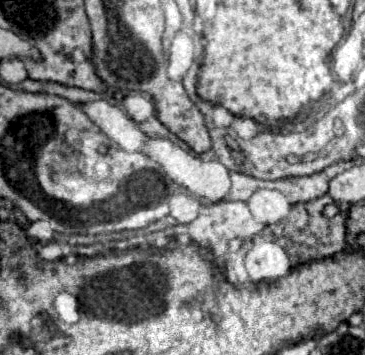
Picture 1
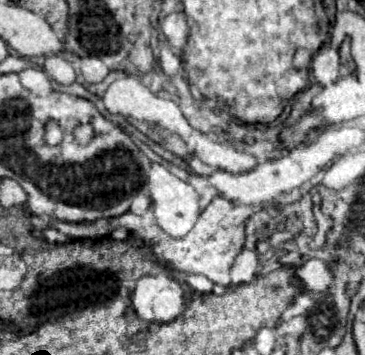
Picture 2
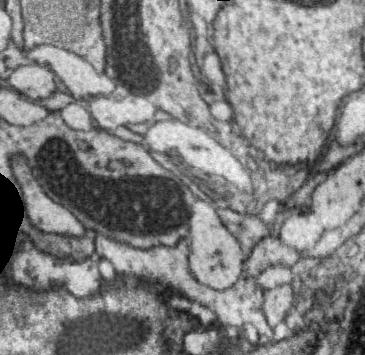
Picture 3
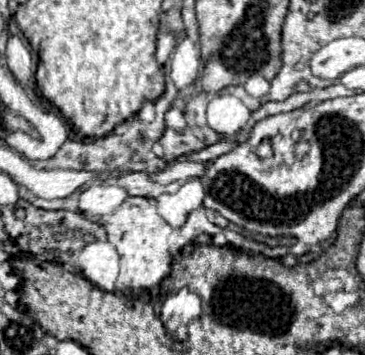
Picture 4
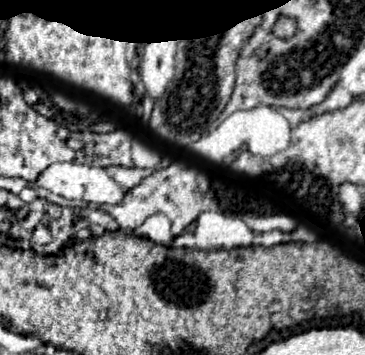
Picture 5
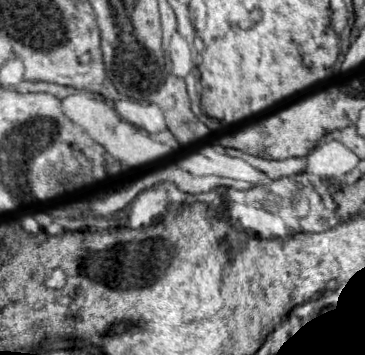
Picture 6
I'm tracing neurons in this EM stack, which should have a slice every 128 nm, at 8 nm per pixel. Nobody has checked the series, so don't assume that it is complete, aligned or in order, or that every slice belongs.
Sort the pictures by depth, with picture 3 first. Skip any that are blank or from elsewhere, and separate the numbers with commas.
3, 2, 4, 1, 6, 5

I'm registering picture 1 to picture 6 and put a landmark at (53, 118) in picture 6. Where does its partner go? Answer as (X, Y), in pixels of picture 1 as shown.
(57, 111)

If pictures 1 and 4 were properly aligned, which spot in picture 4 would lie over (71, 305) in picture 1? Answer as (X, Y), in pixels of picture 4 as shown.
(290, 309)

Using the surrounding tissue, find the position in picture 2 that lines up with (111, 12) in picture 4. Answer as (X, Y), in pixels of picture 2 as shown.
(234, 5)

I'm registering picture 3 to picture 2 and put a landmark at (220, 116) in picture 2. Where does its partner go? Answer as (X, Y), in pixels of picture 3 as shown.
(267, 157)

